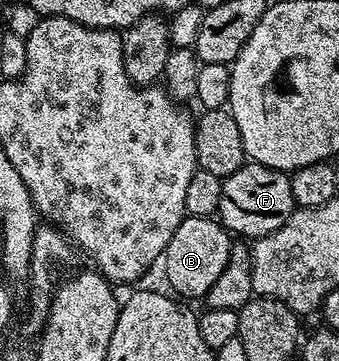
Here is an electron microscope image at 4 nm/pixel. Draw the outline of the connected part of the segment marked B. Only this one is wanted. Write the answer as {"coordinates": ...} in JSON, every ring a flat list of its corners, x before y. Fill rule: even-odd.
{"coordinates":[[187,215,181,225,177,225,177,233,173,233,161,260,161,268,167,274,167,283,172,287,170,290,184,300,202,300,209,289,213,289,213,281,221,277,225,265,231,260,232,246,232,236,218,218]]}

